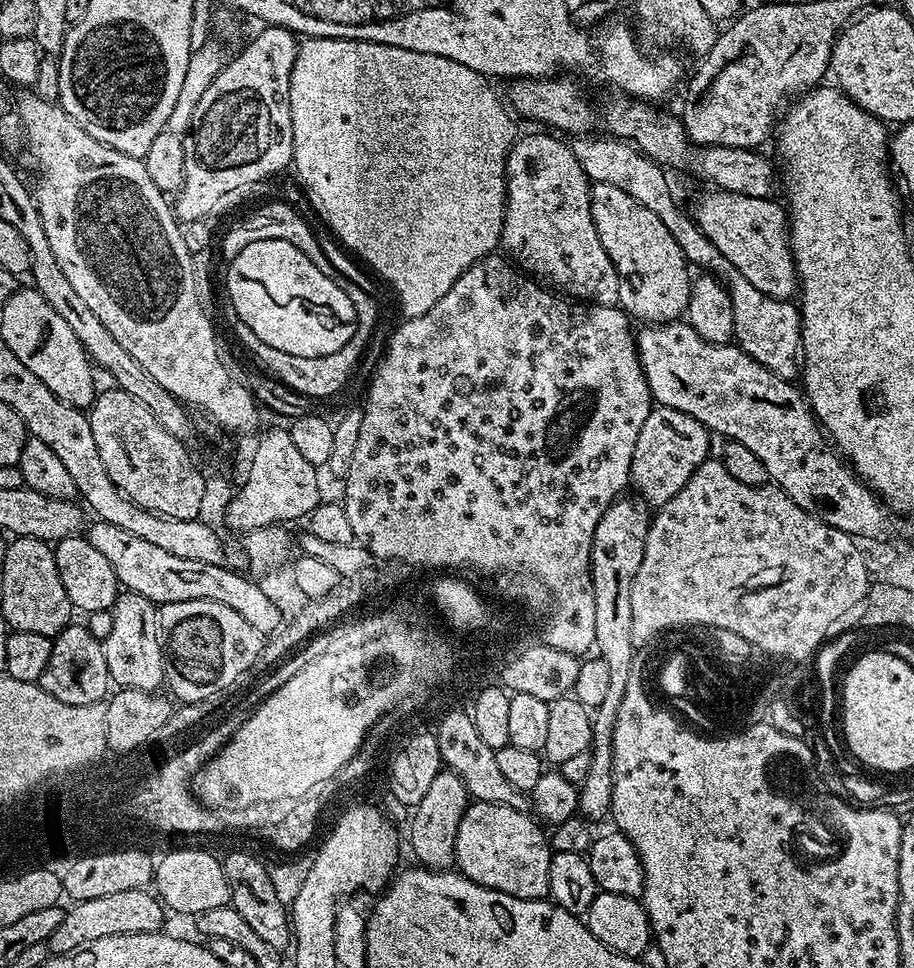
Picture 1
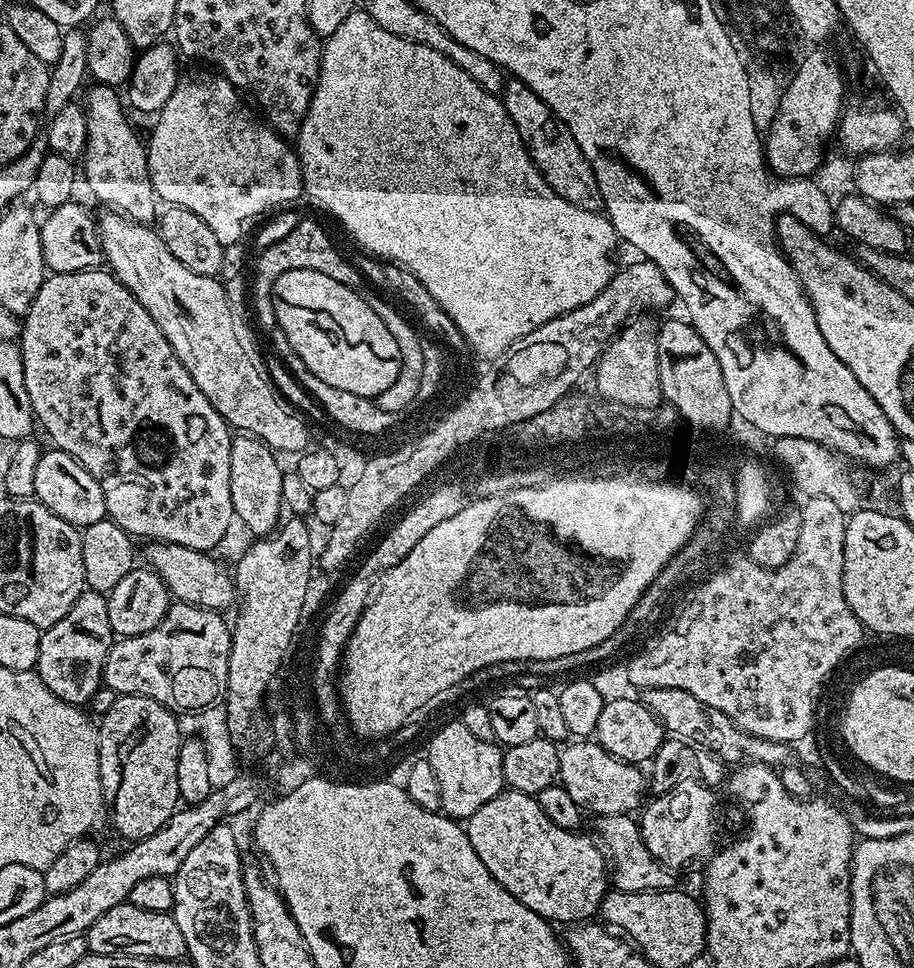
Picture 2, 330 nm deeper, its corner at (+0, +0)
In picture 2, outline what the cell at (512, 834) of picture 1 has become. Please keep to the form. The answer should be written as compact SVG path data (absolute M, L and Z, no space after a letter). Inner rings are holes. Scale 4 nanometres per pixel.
M501 790L492 796L490 802L482 806L466 822L466 831L470 838L470 846L486 862L486 870L494 874L494 878L518 902L530 906L534 914L552 922L552 882L560 876L560 866L572 866L570 858L576 858L576 850L582 850L582 834L579 831L562 830L562 826L554 826L550 818L538 806L535 796L527 796L521 792ZM562 854L572 854L562 858Z

